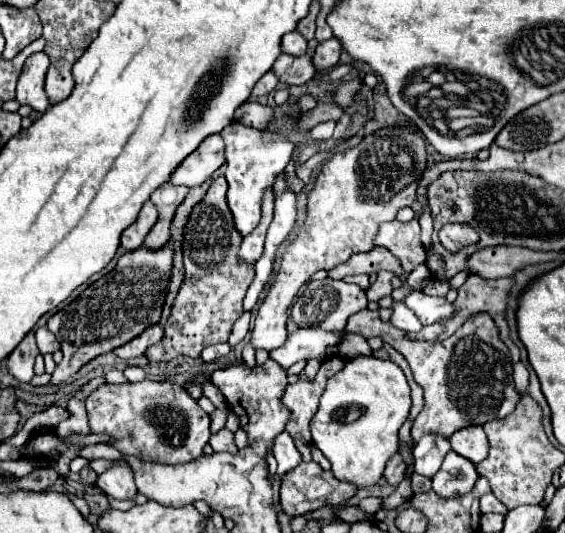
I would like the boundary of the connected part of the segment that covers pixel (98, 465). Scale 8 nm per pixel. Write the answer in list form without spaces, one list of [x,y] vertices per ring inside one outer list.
[[[97,459],[90,461],[90,467],[95,473],[99,475],[105,472],[109,467],[111,467],[111,465],[114,465],[115,463],[121,463],[122,465],[127,465],[129,467],[128,463],[124,459],[115,460],[113,462],[105,459]]]

